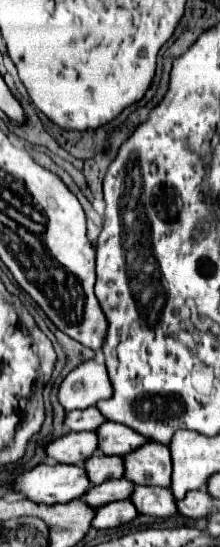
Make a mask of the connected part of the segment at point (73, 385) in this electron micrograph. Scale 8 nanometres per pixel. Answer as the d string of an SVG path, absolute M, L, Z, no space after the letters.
M84 360L62 380L58 388L58 402L66 412L90 408L110 396L112 386L108 382L106 366L96 360Z

